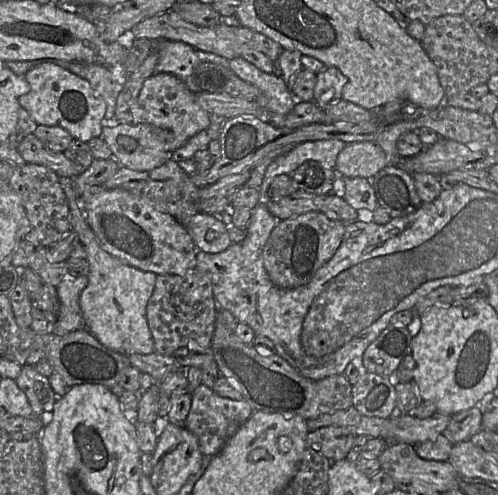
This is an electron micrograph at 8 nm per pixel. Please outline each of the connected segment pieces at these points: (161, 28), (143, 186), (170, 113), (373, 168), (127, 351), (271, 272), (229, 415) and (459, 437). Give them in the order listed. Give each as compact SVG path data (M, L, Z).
M170 10L142 20L135 25L130 32L135 38L148 38L152 41L181 41L198 50L213 53L228 60L240 57L245 51L257 50L265 54L274 62L279 59L283 50L277 42L253 29L226 24L218 24L212 27L201 27L184 21L177 13Z
M172 158L150 171L135 171L120 167L102 186L107 189L124 189L142 197L159 211L173 216L185 227L190 218L200 212L198 209L198 192L200 188L193 184L190 175L186 174Z
M154 73L147 78L130 107L134 125L149 124L169 132L166 141L166 150L174 152L183 146L188 139L205 130L211 123L212 116L200 107L196 101L195 93L190 91L184 82L169 73Z
M352 142L347 143L338 154L335 171L341 177L360 177L371 181L378 172L390 165L385 152L375 142Z
M59 177L69 206L71 230L85 247L89 264L88 284L80 294L80 308L86 329L104 346L124 355L151 354L154 340L147 321L147 304L157 275L142 271L105 251L84 217L80 197L73 188L74 178Z
M321 211L307 212L279 221L263 249L263 264L271 282L282 289L308 284L317 270L335 254L345 228L345 223L331 220Z
M202 383L191 393L191 408L183 426L196 436L204 456L215 456L253 413L254 409L244 398L221 397Z
M475 406L469 410L451 415L443 435L453 444L466 442L482 430L482 408Z

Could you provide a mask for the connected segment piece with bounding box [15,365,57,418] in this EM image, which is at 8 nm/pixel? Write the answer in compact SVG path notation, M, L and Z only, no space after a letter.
M23 365L20 375L15 380L26 394L34 416L49 417L56 403L57 394L53 391L48 378L31 366Z

